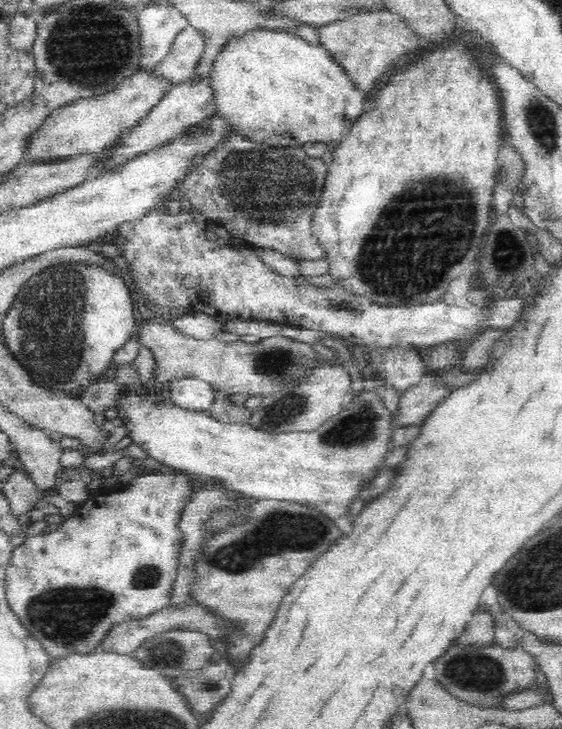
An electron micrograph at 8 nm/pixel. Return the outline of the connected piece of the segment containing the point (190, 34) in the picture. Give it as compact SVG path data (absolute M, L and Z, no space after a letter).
M188 25L176 34L170 52L150 73L154 77L164 79L168 83L168 88L190 81L202 59L202 52L204 37L194 27Z

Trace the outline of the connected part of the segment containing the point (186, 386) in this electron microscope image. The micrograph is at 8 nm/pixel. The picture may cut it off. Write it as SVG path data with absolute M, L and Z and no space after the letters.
M199 378L170 380L170 401L184 409L208 411L214 400L214 388L205 380Z

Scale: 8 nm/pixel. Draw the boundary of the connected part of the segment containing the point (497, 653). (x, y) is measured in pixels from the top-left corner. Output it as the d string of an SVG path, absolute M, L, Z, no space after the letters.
M454 640L429 667L430 674L452 696L476 707L502 709L501 702L509 694L536 685L536 659L522 647L514 650L502 648L495 640L490 644L460 644Z

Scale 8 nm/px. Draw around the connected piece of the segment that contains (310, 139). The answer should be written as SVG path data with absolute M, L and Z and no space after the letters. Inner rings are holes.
M254 28L250 32L242 32L242 34L236 34L236 36L228 38L226 44L224 44L224 48L216 55L217 58L211 66L210 75L208 76L210 77L210 91L214 93L214 98L212 98L212 102L214 102L214 114L222 117L230 125L231 132L250 139L252 142L267 144L271 147L301 147L304 143L339 142L347 135L356 118L364 112L365 94L356 91L354 83L348 79L346 72L342 71L342 66L334 62L330 53L326 52L326 49L322 45L311 45L308 41L292 32L287 33L268 28Z

